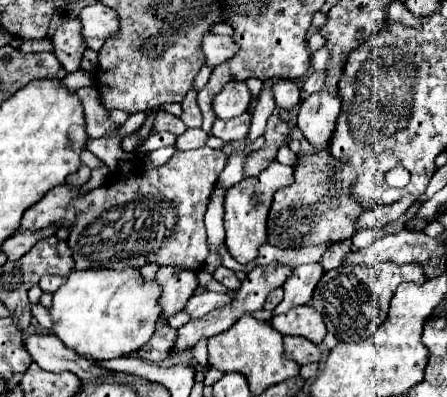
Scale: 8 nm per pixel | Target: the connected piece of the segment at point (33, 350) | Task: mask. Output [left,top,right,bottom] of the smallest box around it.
[24,334,108,380]

